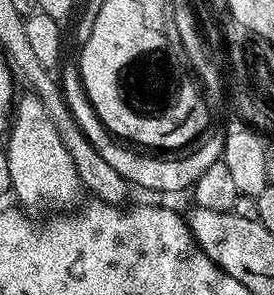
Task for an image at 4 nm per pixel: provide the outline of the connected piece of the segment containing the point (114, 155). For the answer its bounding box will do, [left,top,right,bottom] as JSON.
[70,97,222,193]

